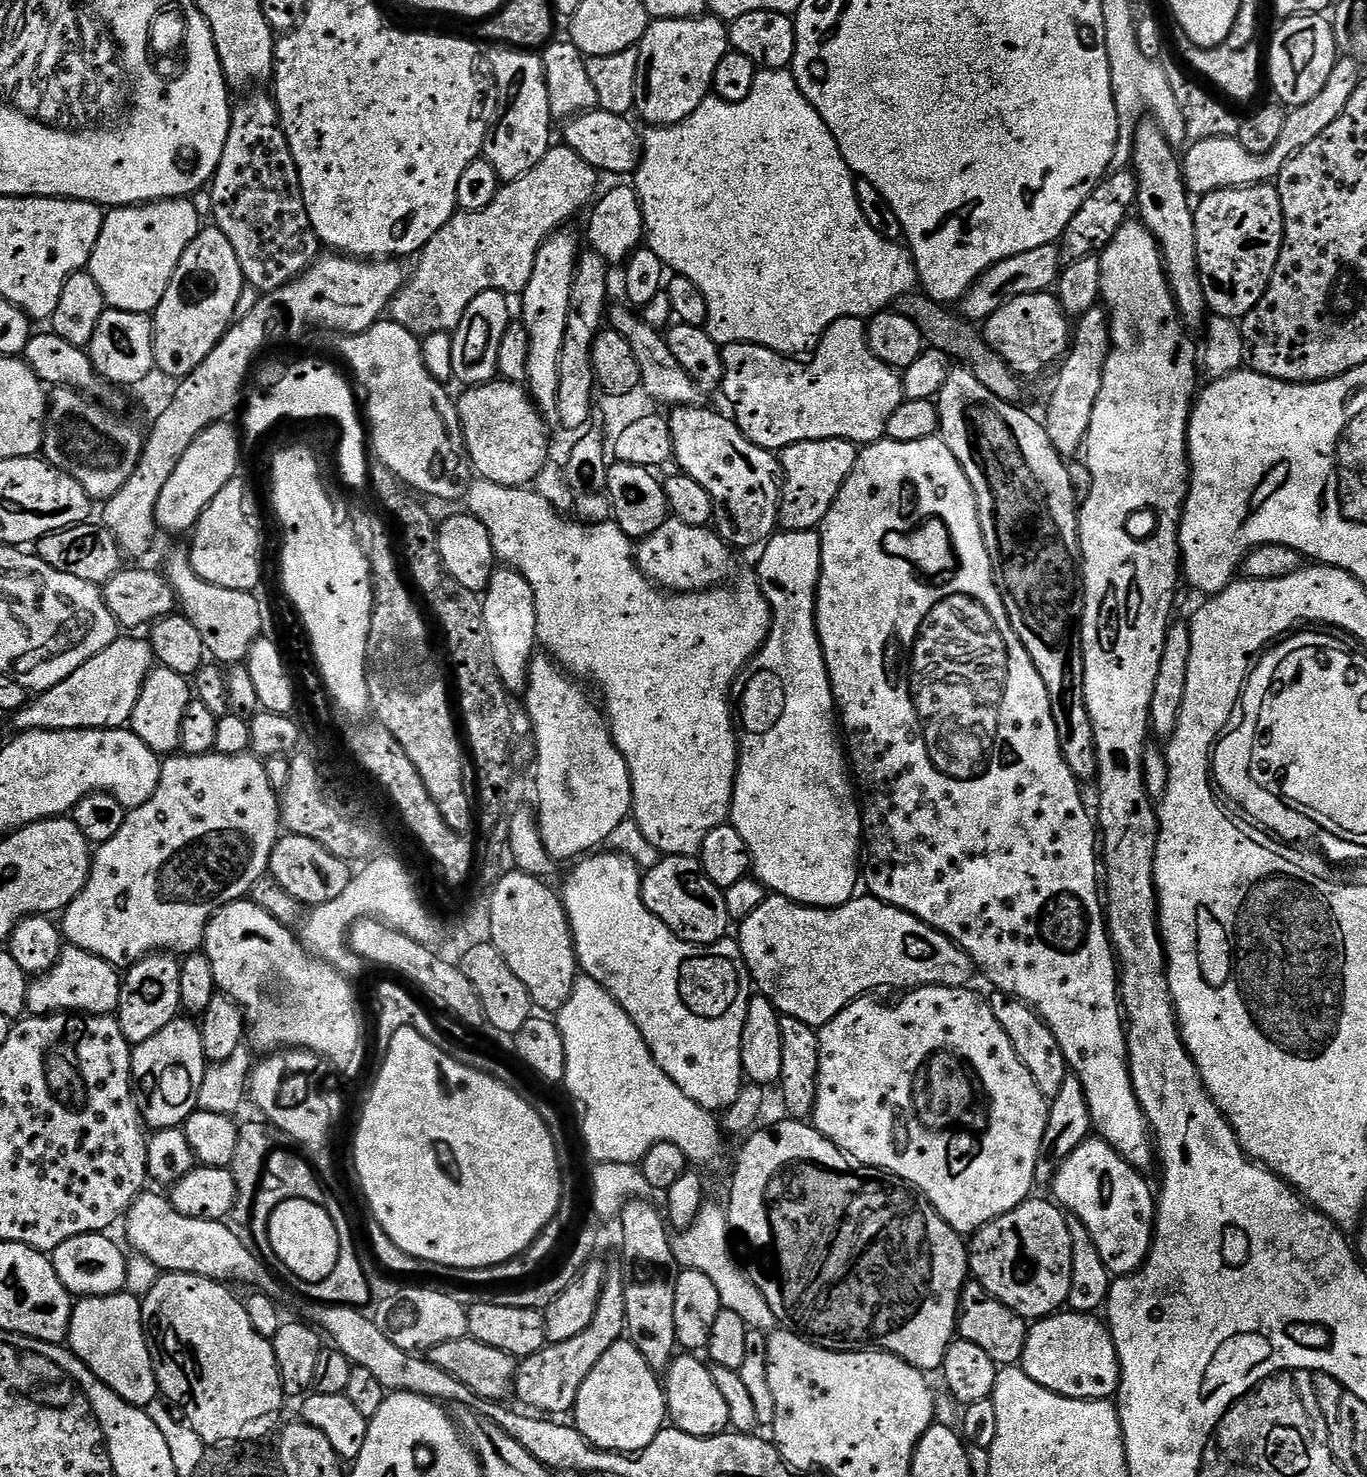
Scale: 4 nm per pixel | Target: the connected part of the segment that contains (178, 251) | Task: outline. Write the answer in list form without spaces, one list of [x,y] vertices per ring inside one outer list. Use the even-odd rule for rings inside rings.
[[[188,198],[156,199],[114,208],[105,215],[87,271],[91,272],[94,282],[98,282],[98,290],[102,290],[107,307],[145,314],[155,313],[186,246],[200,233],[200,212],[192,202]]]

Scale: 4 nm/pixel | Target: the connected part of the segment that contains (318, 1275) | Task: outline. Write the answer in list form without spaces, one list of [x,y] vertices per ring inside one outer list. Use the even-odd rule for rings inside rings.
[[[288,1200],[270,1214],[270,1226],[268,1227],[268,1237],[270,1246],[274,1246],[274,1254],[286,1265],[286,1272],[293,1276],[296,1275],[298,1281],[303,1283],[322,1282],[331,1271],[335,1269],[339,1256],[339,1234],[331,1220],[323,1203],[316,1200]]]

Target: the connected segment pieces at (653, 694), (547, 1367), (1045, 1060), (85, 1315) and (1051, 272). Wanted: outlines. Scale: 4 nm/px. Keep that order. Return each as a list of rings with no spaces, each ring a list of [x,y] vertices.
[[[556,458],[548,459],[542,466],[542,470],[538,470],[534,481],[535,488],[537,493],[531,492],[533,489],[528,486],[507,488],[498,486],[498,482],[473,479],[466,488],[467,511],[474,518],[478,518],[482,522],[482,526],[486,526],[486,530],[490,534],[492,549],[496,551],[497,561],[503,562],[507,567],[515,568],[517,572],[524,575],[526,582],[530,582],[530,586],[534,590],[536,617],[538,618],[536,638],[542,645],[543,651],[555,660],[567,675],[577,681],[587,682],[589,685],[592,683],[600,691],[599,699],[602,701],[602,708],[606,713],[612,740],[618,746],[622,758],[626,758],[626,766],[630,770],[631,815],[634,817],[636,825],[642,830],[642,834],[646,834],[650,846],[657,848],[664,856],[695,857],[700,851],[706,834],[710,834],[710,830],[714,830],[719,824],[725,823],[732,811],[732,791],[736,785],[738,759],[738,733],[734,727],[734,708],[730,703],[732,685],[735,684],[741,670],[748,665],[748,661],[766,642],[768,632],[772,628],[770,606],[764,595],[760,593],[760,585],[752,578],[734,585],[733,588],[717,586],[703,592],[666,592],[657,588],[652,581],[647,580],[640,573],[640,568],[636,565],[633,541],[629,540],[628,535],[615,522],[586,524],[576,518],[567,520],[566,517],[556,513],[555,506],[548,500],[564,500],[570,495],[565,465],[561,461],[559,464]]]
[[[616,1270],[616,1272],[609,1271],[604,1277],[602,1294],[598,1298],[598,1310],[594,1310],[594,1318],[590,1322],[590,1326],[586,1326],[586,1330],[582,1330],[582,1334],[578,1334],[578,1338],[570,1338],[570,1342],[548,1344],[538,1354],[523,1357],[519,1361],[516,1370],[514,1396],[517,1396],[522,1403],[529,1404],[532,1408],[537,1408],[537,1410],[532,1410],[540,1414],[554,1414],[550,1412],[571,1413],[576,1407],[578,1390],[582,1390],[582,1382],[586,1382],[586,1374],[590,1374],[590,1370],[594,1370],[594,1366],[598,1366],[598,1358],[602,1358],[602,1354],[606,1354],[606,1350],[610,1350],[610,1346],[617,1344],[625,1335],[625,1310],[624,1273],[620,1270]]]
[[[993,991],[991,995],[990,1003],[994,1010],[994,1018],[998,1018],[998,1026],[1006,1030],[1006,1038],[1010,1038],[1026,1070],[1030,1070],[1030,1078],[1034,1078],[1034,1086],[1038,1086],[1044,1099],[1051,1102],[1058,1094],[1058,1090],[1062,1090],[1062,1082],[1066,1082],[1070,1074],[1068,1063],[1062,1054],[1062,1046],[1058,1046],[1058,1038],[1054,1038],[1050,1026],[1046,1026],[1043,1018],[1017,996],[1008,996],[1004,992],[997,991]]]
[[[127,1290],[116,1292],[113,1296],[85,1296],[75,1301],[72,1309],[72,1321],[68,1327],[67,1347],[71,1348],[72,1353],[89,1368],[97,1378],[100,1379],[106,1386],[110,1386],[110,1390],[114,1390],[123,1400],[130,1402],[135,1408],[147,1409],[150,1402],[158,1399],[158,1385],[156,1383],[156,1372],[152,1369],[152,1351],[148,1349],[148,1333],[144,1330],[144,1319],[142,1318],[142,1310],[140,1305],[141,1297],[133,1296]]]
[[[1055,243],[1034,246],[1034,250],[1026,250],[1022,254],[1007,256],[992,265],[963,297],[962,315],[973,322],[983,322],[1000,308],[1012,293],[1042,292],[1055,285],[1062,271],[1062,252]]]

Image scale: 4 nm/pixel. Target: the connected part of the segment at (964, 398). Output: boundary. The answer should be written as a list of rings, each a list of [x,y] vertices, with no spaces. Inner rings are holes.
[[[960,366],[950,372],[945,384],[939,390],[938,407],[940,409],[939,435],[946,442],[946,446],[950,446],[954,458],[958,458],[958,462],[962,466],[962,470],[976,495],[976,509],[978,510],[978,518],[982,526],[982,538],[986,542],[986,550],[990,554],[992,576],[996,579],[1000,597],[1006,606],[1006,614],[1014,626],[1014,634],[1018,634],[1018,638],[1022,642],[1022,646],[1030,654],[1038,674],[1042,674],[1042,682],[1046,682],[1046,694],[1050,698],[1050,710],[1054,714],[1054,726],[1058,730],[1058,742],[1062,750],[1062,758],[1066,762],[1066,766],[1070,766],[1070,770],[1077,780],[1081,782],[1087,782],[1087,780],[1095,781],[1097,779],[1098,758],[1096,757],[1094,730],[1090,722],[1090,714],[1086,710],[1086,698],[1084,697],[1084,646],[1080,642],[1080,626],[1084,618],[1084,597],[1082,595],[1082,568],[1080,565],[1078,495],[1071,488],[1065,457],[1060,456],[1058,450],[1054,450],[1043,423],[1037,417],[1035,420],[1030,413],[1023,412],[1019,403],[1003,400],[998,398],[998,394],[986,390],[986,386],[982,386],[982,382],[976,377],[976,373],[967,367]]]

